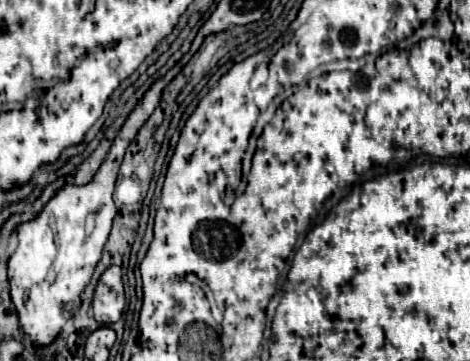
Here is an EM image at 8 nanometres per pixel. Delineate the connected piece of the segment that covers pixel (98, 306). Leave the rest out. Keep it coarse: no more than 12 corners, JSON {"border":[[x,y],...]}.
{"border":[[121,269],[99,277],[91,307],[95,321],[119,321],[125,305]]}

